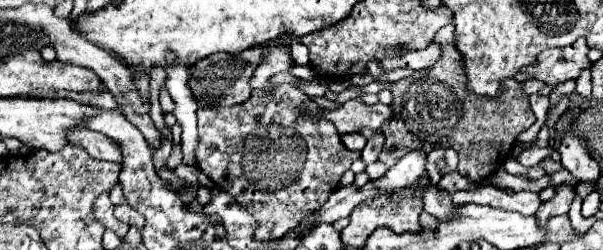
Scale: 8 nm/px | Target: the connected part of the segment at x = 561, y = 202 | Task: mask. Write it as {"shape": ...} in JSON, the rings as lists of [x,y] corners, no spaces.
{"shape":[[[560,185],[558,191],[556,191],[556,195],[538,209],[538,213],[536,213],[536,223],[538,223],[540,227],[546,227],[548,221],[550,221],[554,215],[568,215],[572,197],[574,197],[572,185]]]}

